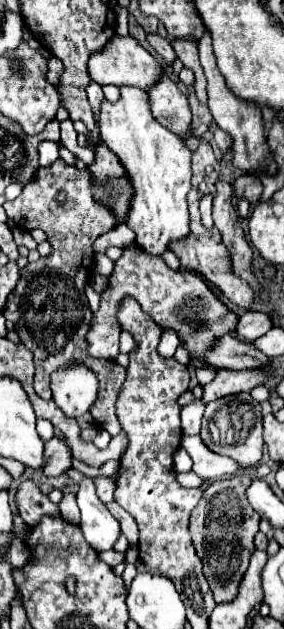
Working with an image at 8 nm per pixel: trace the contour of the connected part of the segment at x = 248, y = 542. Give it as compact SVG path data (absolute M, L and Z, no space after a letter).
M246 475L210 483L190 515L192 543L196 547L196 555L202 561L202 571L210 583L216 603L230 603L238 595L238 587L248 569L250 555L256 549L254 535L258 533L260 515L246 499L246 489L250 483L252 479Z

